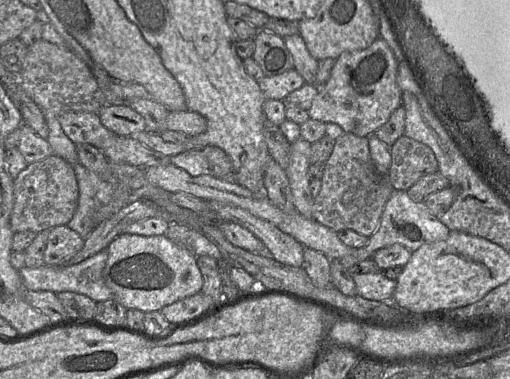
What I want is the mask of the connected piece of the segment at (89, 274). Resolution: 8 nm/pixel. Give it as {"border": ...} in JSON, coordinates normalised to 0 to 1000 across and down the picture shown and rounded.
{"border":[[[210,654],[173,678],[171,683],[137,702],[53,704],[35,712],[45,752],[59,768],[100,768],[106,773],[135,768],[169,778],[186,797],[225,786],[224,773],[206,749],[202,712],[212,681]]]}

